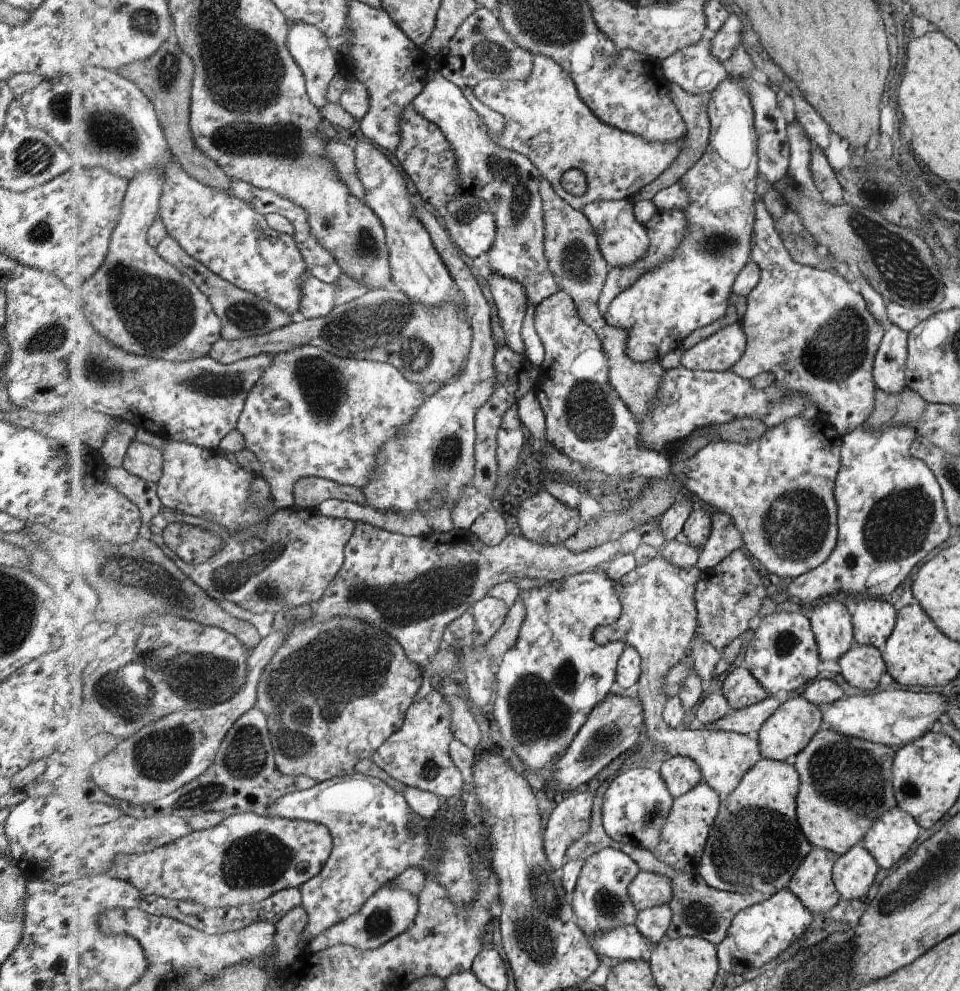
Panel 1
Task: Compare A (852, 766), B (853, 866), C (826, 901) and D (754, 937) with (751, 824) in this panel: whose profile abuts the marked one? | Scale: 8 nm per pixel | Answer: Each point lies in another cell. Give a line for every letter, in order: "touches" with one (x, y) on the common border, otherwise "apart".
A: touches (797, 805)
B: apart
C: touches (800, 867)
D: touches (778, 892)

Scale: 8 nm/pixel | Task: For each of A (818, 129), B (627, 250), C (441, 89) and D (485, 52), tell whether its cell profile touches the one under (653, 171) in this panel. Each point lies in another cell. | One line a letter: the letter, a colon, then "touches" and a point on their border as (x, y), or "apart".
A: apart
B: touches (606, 200)
C: touches (516, 151)
D: touches (493, 108)

